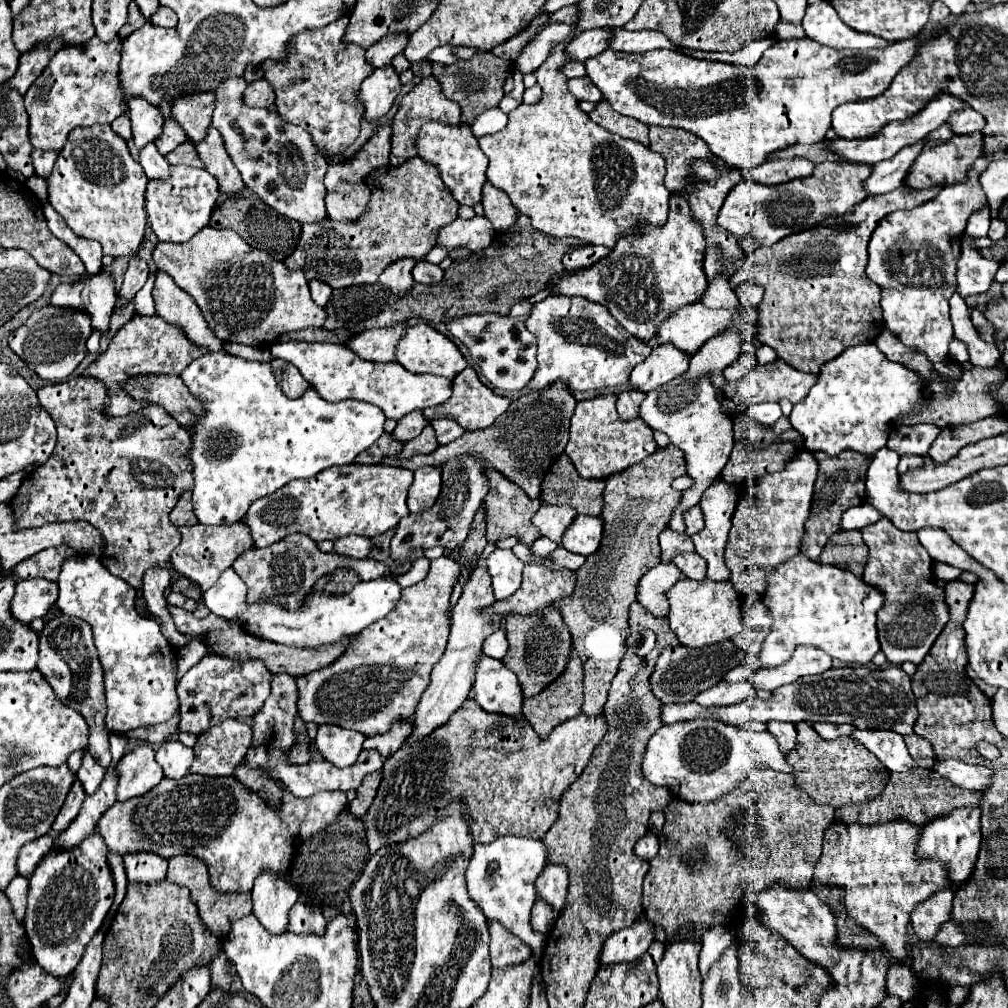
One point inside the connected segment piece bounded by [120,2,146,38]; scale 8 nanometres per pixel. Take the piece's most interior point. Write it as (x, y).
(135, 18)

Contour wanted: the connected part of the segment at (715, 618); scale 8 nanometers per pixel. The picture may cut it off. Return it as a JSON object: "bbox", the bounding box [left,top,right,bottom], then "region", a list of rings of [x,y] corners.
{"bbox":[668,578,742,648],"region":[[[680,578],[670,590],[668,590],[668,602],[670,602],[670,614],[668,622],[670,628],[676,632],[678,640],[684,646],[700,648],[708,644],[716,644],[722,640],[730,640],[734,634],[742,630],[742,597],[734,590],[730,582],[696,582]]]}

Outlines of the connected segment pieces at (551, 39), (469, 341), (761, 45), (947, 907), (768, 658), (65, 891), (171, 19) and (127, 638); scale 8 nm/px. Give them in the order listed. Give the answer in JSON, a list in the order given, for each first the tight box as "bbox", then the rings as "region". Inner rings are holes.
[{"bbox":[514,24,576,74],"region":[[[548,24],[546,28],[542,28],[518,54],[518,58],[514,60],[516,64],[516,70],[520,70],[522,74],[530,74],[530,72],[536,72],[550,56],[552,56],[552,50],[568,40],[568,36],[572,36],[576,30],[574,24]]]},{"bbox":[450,314,536,390],"region":[[[474,314],[450,320],[450,334],[464,342],[472,354],[474,364],[482,370],[488,382],[500,390],[522,390],[530,376],[534,376],[536,362],[536,340],[526,330],[524,322],[498,314]]]},{"bbox":[698,38,774,66],"region":[[[762,38],[762,40],[754,40],[752,44],[746,44],[740,52],[700,52],[698,58],[730,62],[730,64],[734,62],[734,64],[742,64],[742,66],[754,66],[762,58],[764,50],[768,50],[772,44],[774,44],[772,38]]]},{"bbox":[912,888,954,942],"region":[[[944,888],[944,890],[934,892],[928,900],[920,902],[914,908],[912,928],[920,940],[924,940],[924,942],[932,940],[934,932],[938,930],[938,924],[942,924],[942,920],[946,920],[946,916],[950,916],[952,900],[954,900],[954,890]]]},{"bbox":[758,554,886,668],"region":[[[798,554],[766,574],[762,602],[768,606],[768,616],[772,618],[772,628],[758,656],[762,668],[788,662],[796,646],[816,646],[828,656],[848,664],[866,664],[880,650],[876,612],[884,606],[886,596],[848,570]]]},{"bbox":[22,832,114,976],"region":[[[94,832],[74,848],[50,850],[30,876],[28,906],[22,924],[34,960],[52,976],[66,976],[76,968],[114,902],[114,876],[108,864],[108,852],[102,834]]]},{"bbox":[152,6,178,28],"region":[[[160,6],[160,8],[158,8],[154,14],[152,14],[152,22],[154,22],[154,24],[158,24],[158,26],[172,28],[172,26],[178,22],[178,18],[174,16],[174,12],[172,12],[170,8]]]},{"bbox":[58,554,178,732],"region":[[[78,554],[64,560],[60,578],[58,608],[62,614],[78,616],[92,626],[94,644],[100,650],[106,684],[106,728],[108,732],[126,732],[140,726],[162,724],[178,716],[176,694],[178,656],[176,648],[164,638],[158,622],[140,616],[134,610],[136,590],[126,580],[110,574],[94,554]]]}]

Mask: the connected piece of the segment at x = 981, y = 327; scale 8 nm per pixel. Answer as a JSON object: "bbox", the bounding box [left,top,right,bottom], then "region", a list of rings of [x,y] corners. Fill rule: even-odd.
{"bbox":[971,310,996,345],"region":[[[975,310],[971,313],[971,320],[976,329],[979,331],[981,338],[986,342],[994,343],[994,345],[996,345],[994,328],[992,324],[987,321],[984,315],[981,312],[978,312],[978,310]]]}

